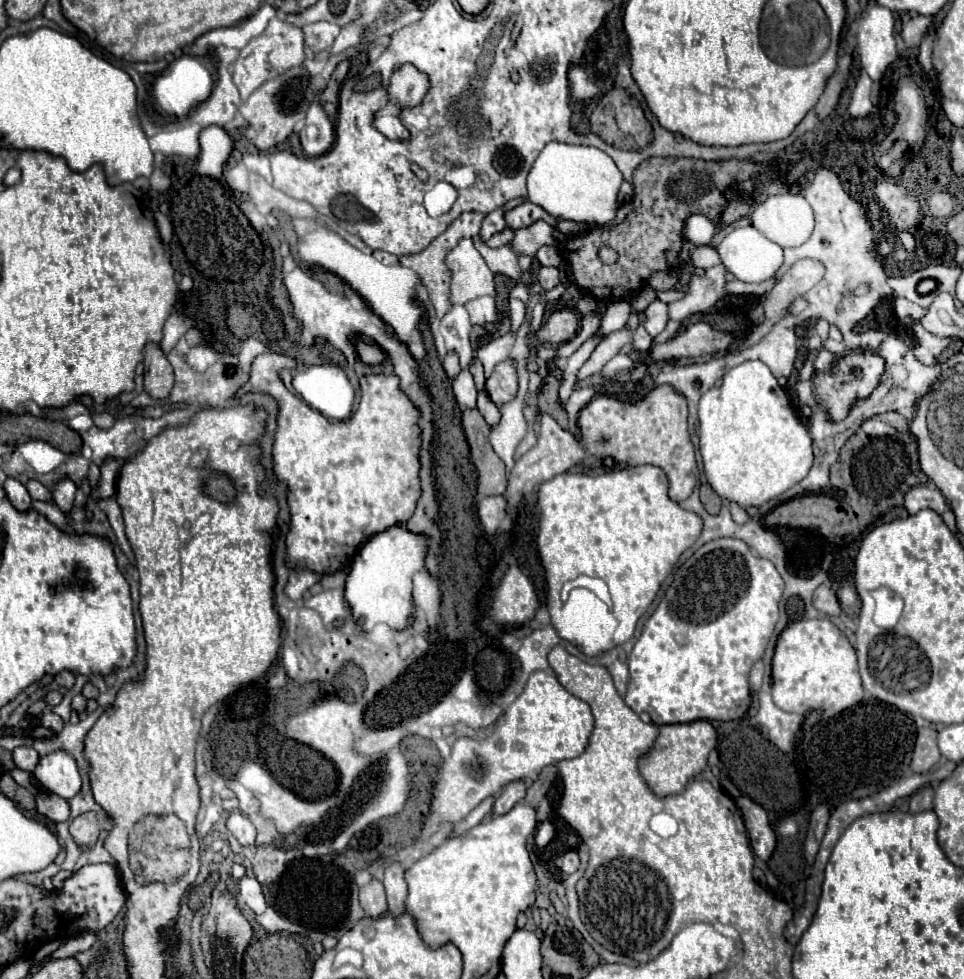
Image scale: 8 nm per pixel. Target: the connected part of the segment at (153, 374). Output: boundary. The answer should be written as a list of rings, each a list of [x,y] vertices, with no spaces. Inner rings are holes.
[[[158,344],[144,350],[144,392],[154,400],[166,400],[174,386],[174,370]]]

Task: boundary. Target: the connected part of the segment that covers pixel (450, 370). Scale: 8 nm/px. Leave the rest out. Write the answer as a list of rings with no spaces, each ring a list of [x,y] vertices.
[[[454,350],[446,352],[444,356],[444,370],[448,374],[448,378],[454,378],[460,372],[460,364],[458,364],[458,354]]]

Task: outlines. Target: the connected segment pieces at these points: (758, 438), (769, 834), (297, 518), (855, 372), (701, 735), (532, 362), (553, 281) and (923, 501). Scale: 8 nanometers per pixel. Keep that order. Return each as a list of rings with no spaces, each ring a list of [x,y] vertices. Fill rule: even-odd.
[[[754,360],[732,368],[718,388],[708,390],[698,406],[699,452],[704,462],[708,484],[722,500],[736,502],[742,508],[762,506],[768,500],[784,494],[790,486],[798,484],[812,468],[812,440],[792,402],[766,364]]]
[[[746,796],[738,798],[738,808],[744,816],[750,844],[752,844],[756,856],[760,856],[762,860],[768,860],[776,848],[776,834],[768,822],[766,810],[760,808],[760,804],[748,800]]]
[[[264,352],[260,356],[254,358],[252,362],[252,370],[250,370],[250,378],[244,386],[240,386],[240,390],[236,392],[236,398],[250,394],[250,392],[262,392],[268,394],[276,400],[278,404],[278,420],[276,420],[276,434],[274,434],[274,446],[272,446],[272,472],[274,476],[286,486],[286,498],[288,498],[288,506],[290,506],[290,530],[286,534],[286,562],[292,570],[310,570],[316,574],[330,574],[336,570],[342,570],[348,566],[348,562],[352,560],[352,556],[356,554],[356,550],[360,548],[360,544],[364,544],[364,540],[368,536],[374,536],[378,532],[384,532],[386,528],[398,524],[398,522],[406,522],[414,510],[416,510],[416,502],[422,494],[422,486],[420,486],[420,410],[416,408],[416,404],[406,396],[406,392],[400,388],[400,378],[396,374],[366,374],[360,378],[360,404],[358,408],[352,412],[350,418],[346,420],[328,420],[324,414],[320,414],[318,410],[310,408],[302,398],[298,398],[296,394],[292,394],[284,382],[280,372],[284,368],[292,368],[298,362],[286,354],[278,354],[278,352]]]
[[[858,350],[858,352],[848,352],[842,358],[838,358],[830,370],[826,372],[816,372],[812,376],[812,392],[816,396],[816,402],[826,408],[830,420],[844,420],[854,404],[858,400],[868,398],[878,386],[880,386],[880,376],[884,374],[886,360],[870,350]]]
[[[694,720],[692,724],[664,724],[654,746],[638,760],[640,776],[660,798],[680,794],[684,792],[690,778],[694,778],[708,766],[708,754],[716,748],[716,744],[718,734],[708,720]]]
[[[556,310],[552,312],[542,326],[536,332],[526,334],[526,346],[530,348],[530,358],[528,358],[528,372],[538,372],[538,362],[536,362],[536,352],[538,346],[544,344],[562,344],[574,338],[574,332],[578,328],[578,316],[572,310]]]
[[[540,267],[536,274],[537,280],[544,290],[550,290],[561,282],[559,269],[556,267]]]
[[[916,486],[904,498],[904,506],[906,506],[908,514],[916,514],[924,508],[932,508],[938,514],[942,514],[946,510],[946,500],[936,486]]]

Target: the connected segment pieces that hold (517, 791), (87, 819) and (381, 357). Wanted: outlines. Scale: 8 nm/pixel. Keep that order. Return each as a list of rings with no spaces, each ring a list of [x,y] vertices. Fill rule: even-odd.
[[[514,780],[510,784],[506,784],[502,788],[502,794],[496,798],[494,802],[494,812],[496,814],[504,814],[508,812],[514,804],[518,804],[520,800],[524,800],[524,794],[526,794],[526,784],[524,780]]]
[[[86,812],[86,814],[80,814],[78,818],[72,820],[70,824],[70,834],[74,838],[74,842],[82,848],[82,850],[88,850],[96,844],[98,840],[98,820],[96,820],[96,814],[94,812]]]
[[[362,338],[356,340],[356,354],[358,354],[358,360],[364,364],[382,364],[386,360],[386,354],[378,344],[364,342]]]

